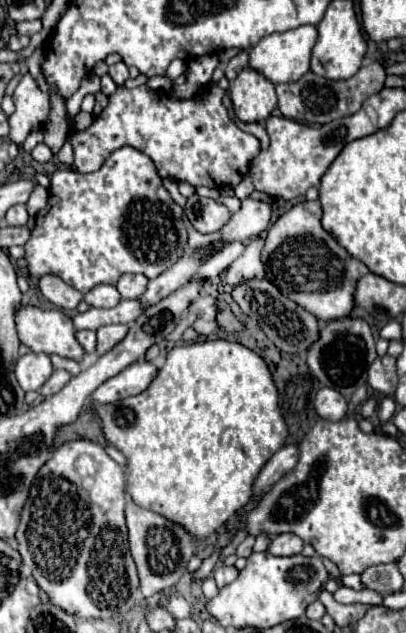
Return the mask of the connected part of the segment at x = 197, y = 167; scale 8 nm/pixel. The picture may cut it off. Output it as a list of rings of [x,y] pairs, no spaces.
[[[140,85],[134,89],[128,87],[118,87],[116,93],[108,99],[108,105],[104,107],[104,111],[92,121],[92,125],[86,131],[72,131],[68,135],[72,147],[74,147],[74,167],[82,173],[92,173],[96,169],[102,167],[104,159],[124,147],[124,145],[132,145],[136,149],[140,149],[142,153],[146,153],[160,177],[170,177],[174,181],[186,181],[194,187],[222,187],[222,185],[230,185],[236,187],[244,175],[250,169],[250,161],[260,153],[260,141],[250,135],[244,133],[228,115],[228,109],[222,103],[222,97],[226,95],[226,91],[218,85],[210,85],[208,89],[204,89],[202,93],[190,97],[190,99],[172,99],[168,93],[160,93],[150,89],[148,85]]]

